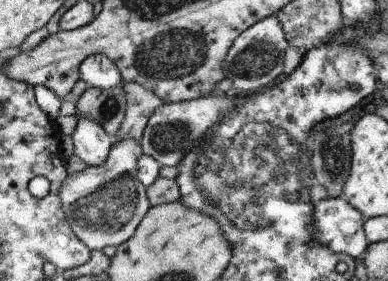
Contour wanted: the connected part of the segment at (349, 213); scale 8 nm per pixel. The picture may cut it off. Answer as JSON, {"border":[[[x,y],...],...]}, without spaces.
{"border":[[[340,197],[320,200],[312,205],[312,238],[334,254],[362,257],[368,248],[363,221],[360,212]]]}

